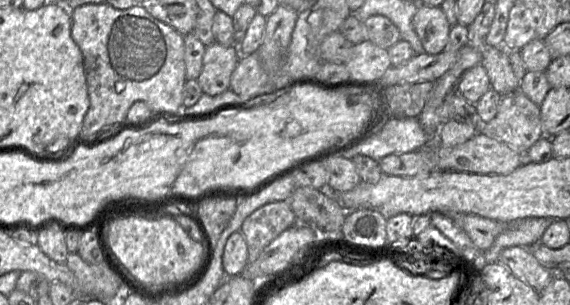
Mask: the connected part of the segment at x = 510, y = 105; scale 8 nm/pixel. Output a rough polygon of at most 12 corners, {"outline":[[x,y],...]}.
{"outline":[[502,95],[479,133],[525,154],[544,137],[540,106]]}

